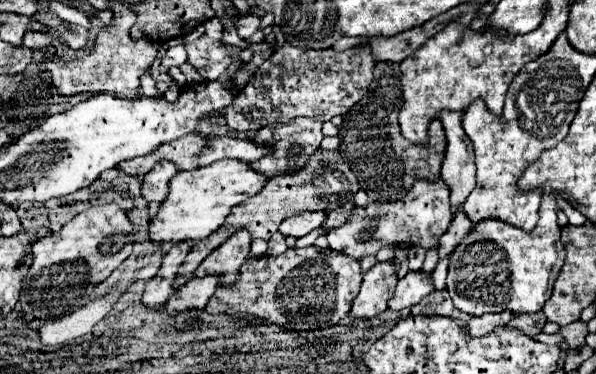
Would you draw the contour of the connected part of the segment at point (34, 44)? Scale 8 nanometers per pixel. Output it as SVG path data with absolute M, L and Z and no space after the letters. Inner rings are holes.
M28 31L28 35L24 35L24 45L30 49L46 49L52 43L52 35L50 33L40 33L40 31Z

